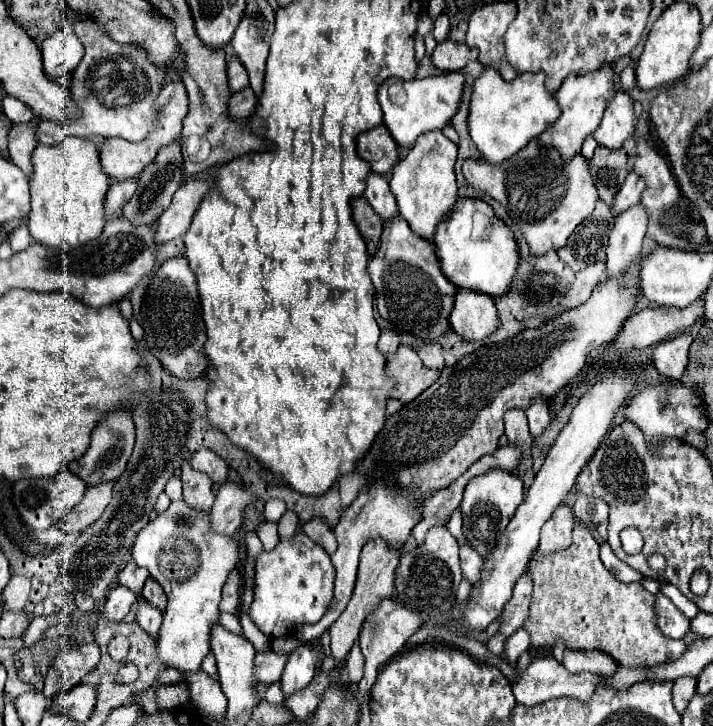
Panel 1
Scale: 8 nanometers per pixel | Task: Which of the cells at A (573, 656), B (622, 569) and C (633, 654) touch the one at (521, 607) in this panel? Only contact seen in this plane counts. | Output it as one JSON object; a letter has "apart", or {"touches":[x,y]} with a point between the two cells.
{"A":"apart","B":"apart","C":{"touches":[530,597]}}

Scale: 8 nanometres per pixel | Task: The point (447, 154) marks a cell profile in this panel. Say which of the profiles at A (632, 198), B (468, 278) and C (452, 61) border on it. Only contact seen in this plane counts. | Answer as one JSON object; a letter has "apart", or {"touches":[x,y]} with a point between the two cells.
{"A":"apart","B":{"touches":[444,218]},"C":"apart"}

